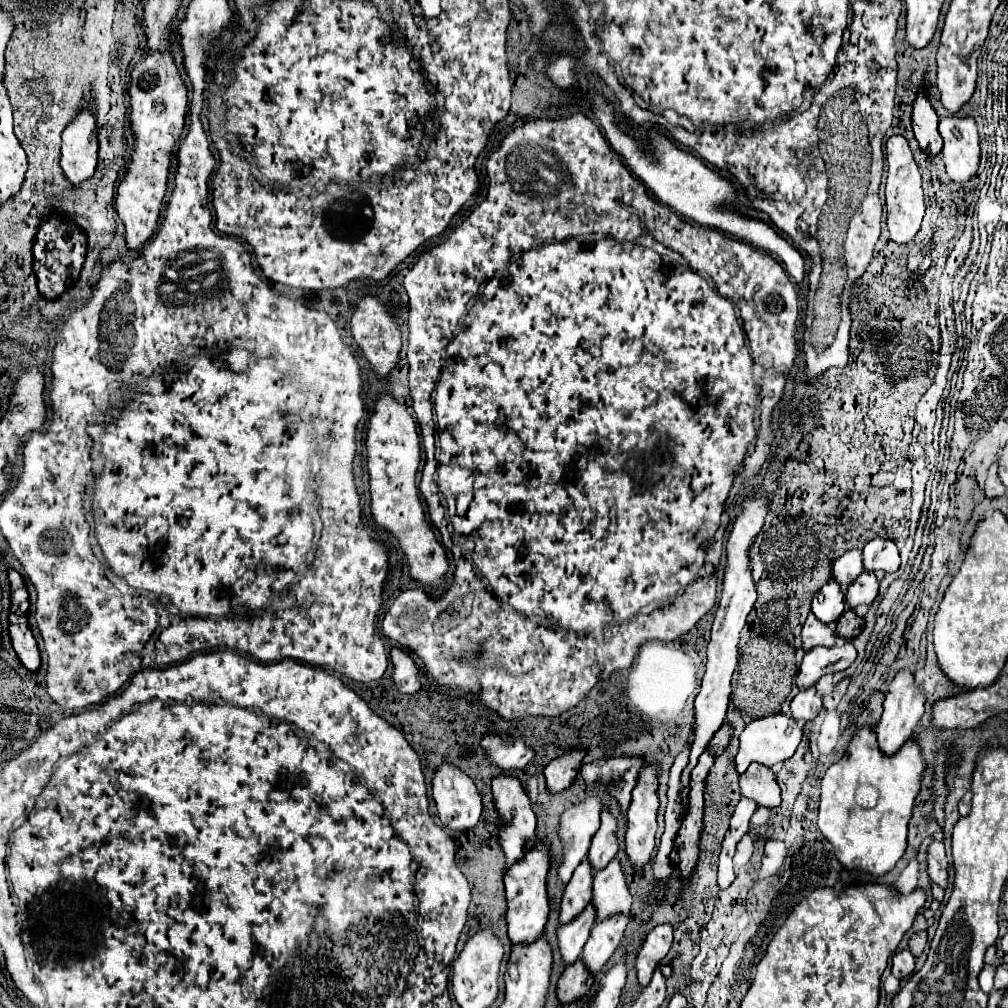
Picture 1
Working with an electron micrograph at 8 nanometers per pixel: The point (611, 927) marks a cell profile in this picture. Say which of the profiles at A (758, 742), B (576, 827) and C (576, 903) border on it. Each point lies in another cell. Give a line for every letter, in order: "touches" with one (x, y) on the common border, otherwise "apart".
A: apart
B: apart
C: apart

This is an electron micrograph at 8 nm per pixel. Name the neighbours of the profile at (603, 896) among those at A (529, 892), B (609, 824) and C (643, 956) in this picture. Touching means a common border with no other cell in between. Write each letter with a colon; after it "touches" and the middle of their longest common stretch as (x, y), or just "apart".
A: apart
B: touches (605, 866)
C: apart

